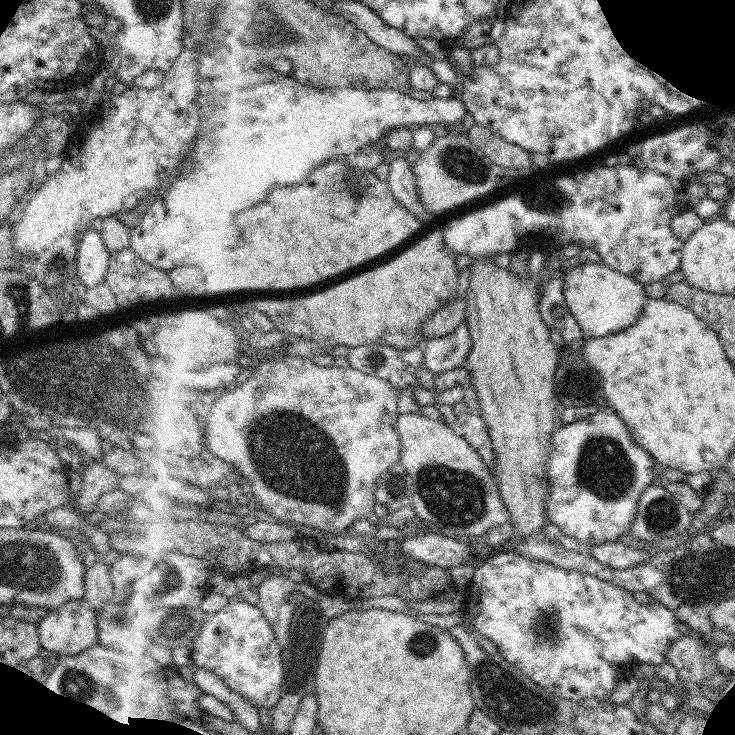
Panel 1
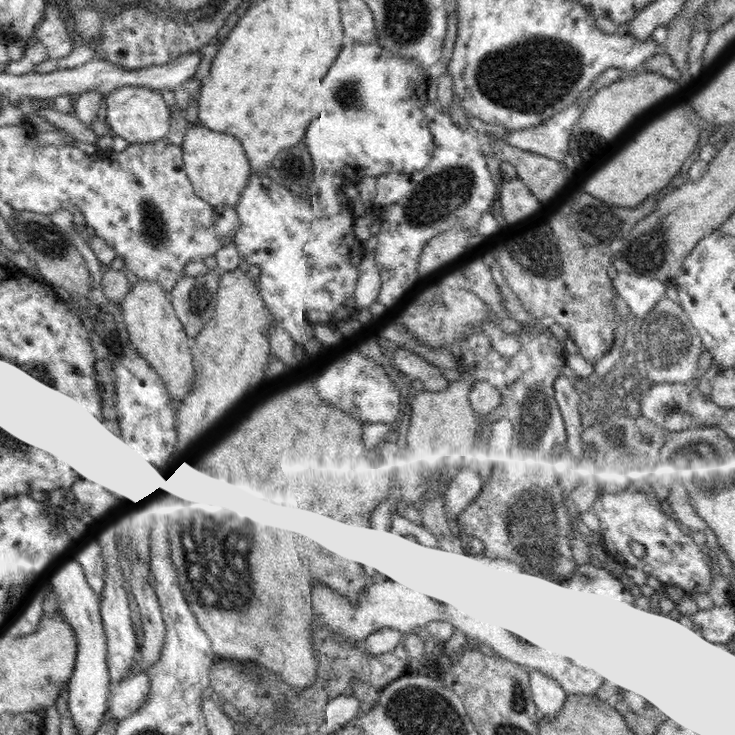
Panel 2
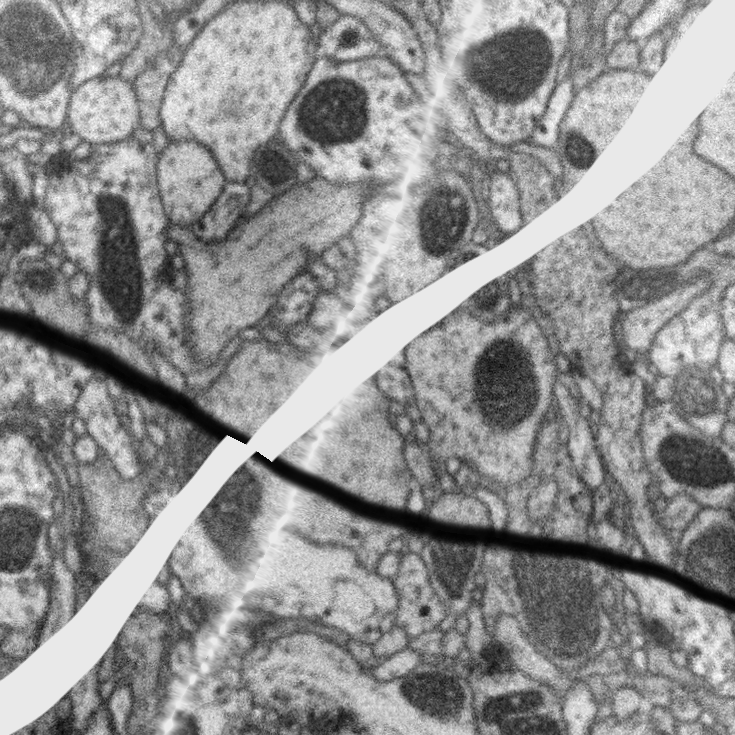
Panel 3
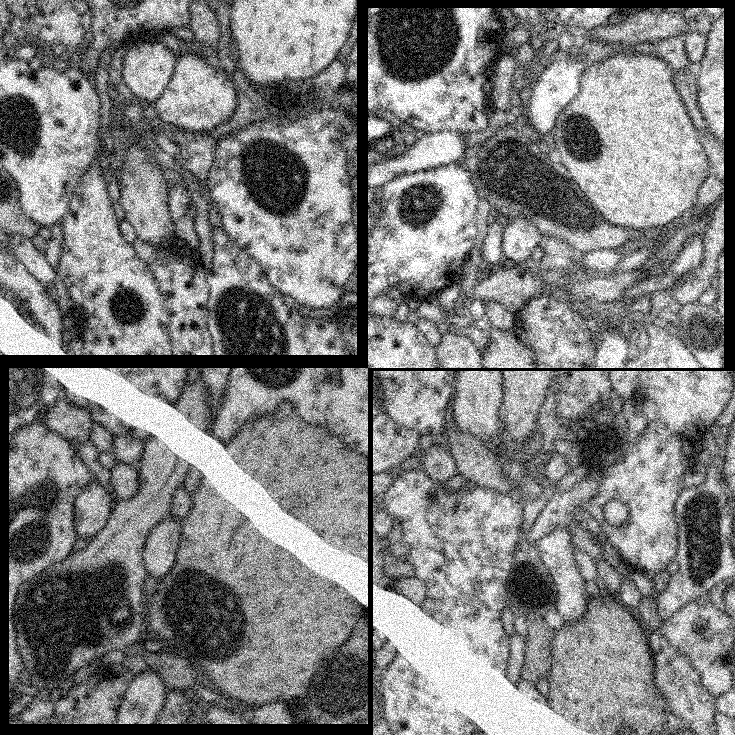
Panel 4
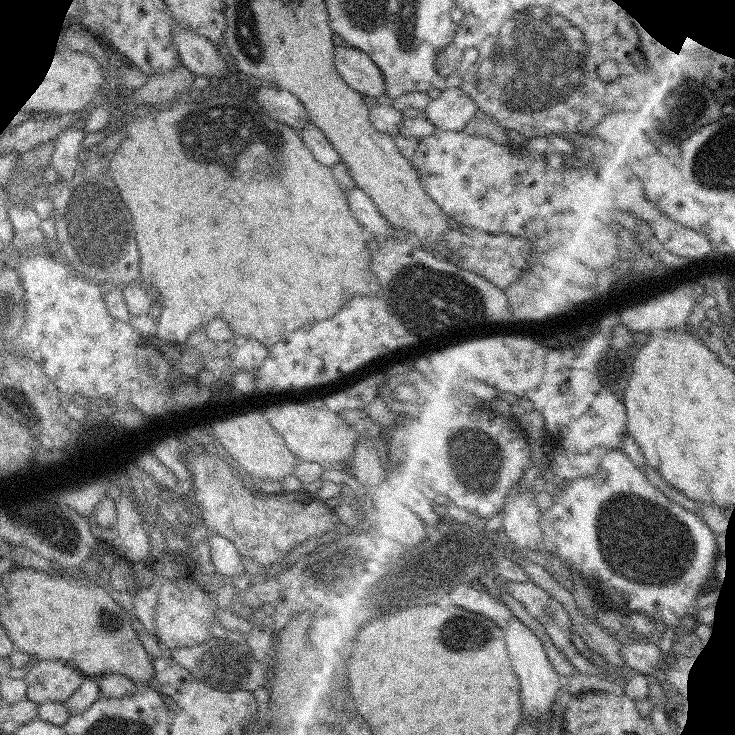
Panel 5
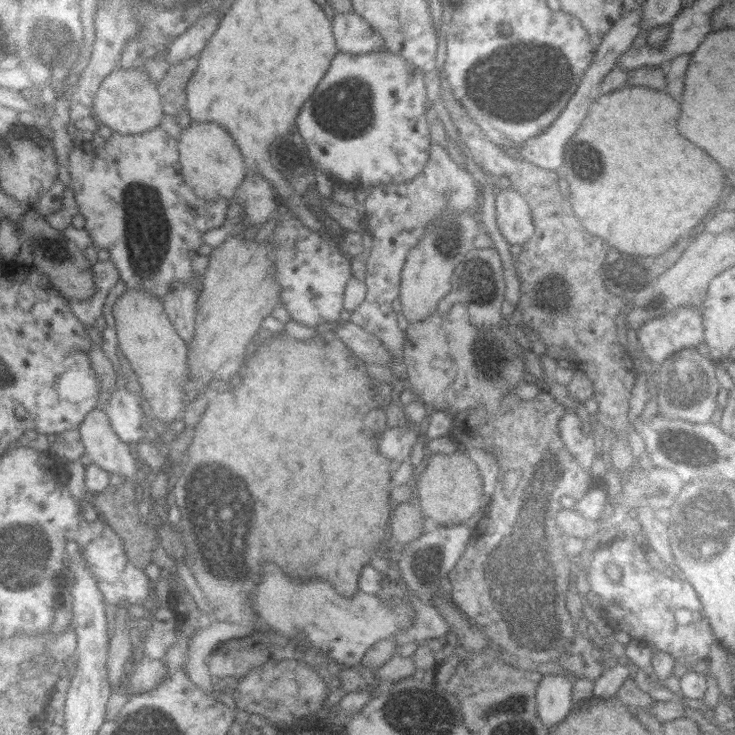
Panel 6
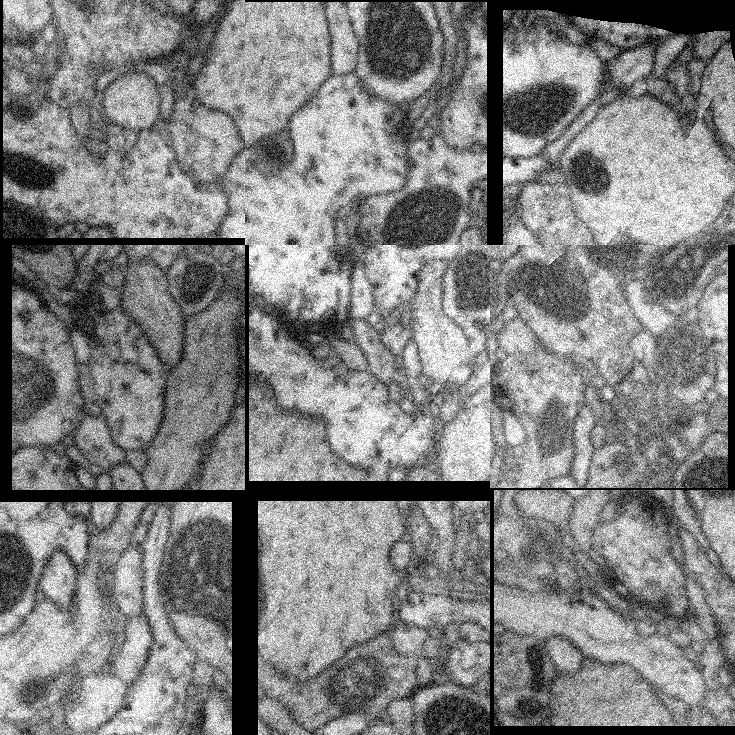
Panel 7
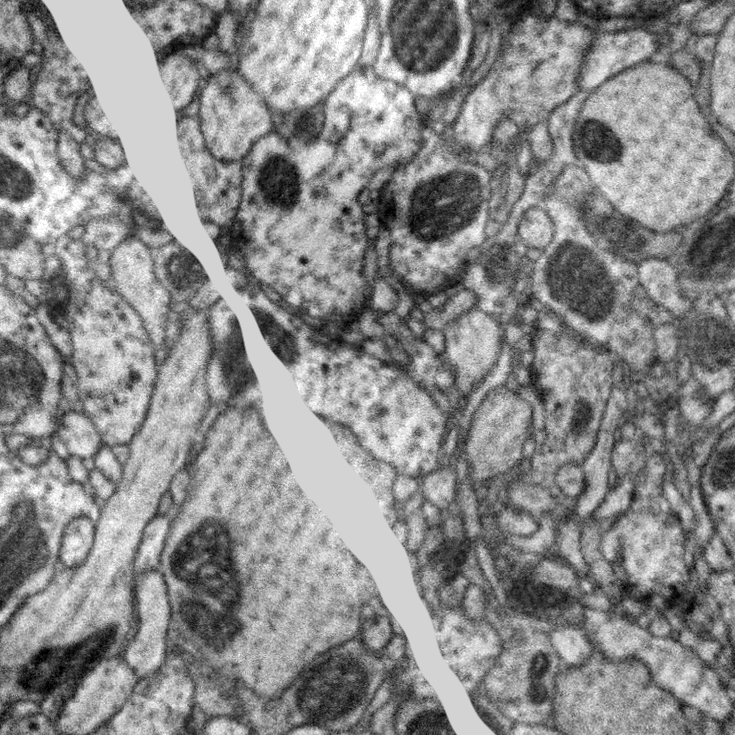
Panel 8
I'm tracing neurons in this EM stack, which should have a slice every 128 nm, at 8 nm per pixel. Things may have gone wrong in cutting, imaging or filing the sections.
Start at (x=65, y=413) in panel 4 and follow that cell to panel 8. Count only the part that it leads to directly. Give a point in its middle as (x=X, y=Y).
(x=77, y=432)

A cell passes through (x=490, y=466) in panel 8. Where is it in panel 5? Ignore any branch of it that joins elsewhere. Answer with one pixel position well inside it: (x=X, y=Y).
(x=243, y=429)

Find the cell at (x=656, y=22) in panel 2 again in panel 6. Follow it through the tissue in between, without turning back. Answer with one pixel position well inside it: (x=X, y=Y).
(x=665, y=2)

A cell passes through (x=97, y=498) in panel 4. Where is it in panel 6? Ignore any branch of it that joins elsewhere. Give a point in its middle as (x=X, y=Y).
(x=85, y=711)

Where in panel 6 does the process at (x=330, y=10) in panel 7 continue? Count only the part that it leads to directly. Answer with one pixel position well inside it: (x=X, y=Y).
(x=352, y=35)

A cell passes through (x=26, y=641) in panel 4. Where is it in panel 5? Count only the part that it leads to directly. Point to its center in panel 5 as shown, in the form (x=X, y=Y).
(x=277, y=27)

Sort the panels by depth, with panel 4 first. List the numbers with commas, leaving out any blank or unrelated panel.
4, 5, 8, 7, 2, 6, 3, 1

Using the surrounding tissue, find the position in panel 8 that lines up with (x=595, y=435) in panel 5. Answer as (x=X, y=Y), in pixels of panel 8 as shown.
(x=365, y=111)

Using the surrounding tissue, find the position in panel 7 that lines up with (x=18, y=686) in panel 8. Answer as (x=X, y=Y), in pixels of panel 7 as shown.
(x=5, y=703)

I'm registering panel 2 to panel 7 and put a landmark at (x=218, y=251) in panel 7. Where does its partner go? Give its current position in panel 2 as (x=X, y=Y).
(x=221, y=259)

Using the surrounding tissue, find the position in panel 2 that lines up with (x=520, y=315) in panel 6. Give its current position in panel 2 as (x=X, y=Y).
(x=500, y=265)

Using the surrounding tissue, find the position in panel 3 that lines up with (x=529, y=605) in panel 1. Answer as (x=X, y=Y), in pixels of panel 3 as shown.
(x=502, y=86)

